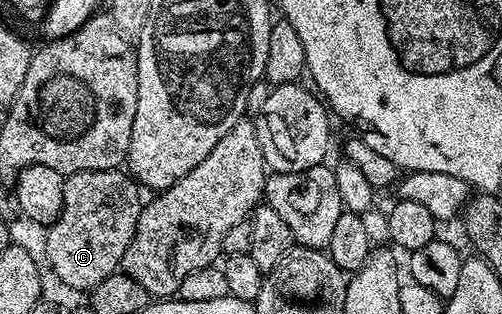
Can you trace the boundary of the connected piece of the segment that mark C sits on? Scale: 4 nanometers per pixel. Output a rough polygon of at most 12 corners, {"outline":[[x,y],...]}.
{"outline":[[118,168],[65,177],[45,231],[55,276],[89,292],[119,273],[144,205]]}

